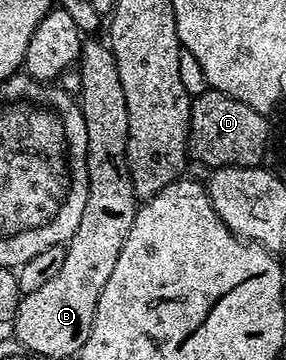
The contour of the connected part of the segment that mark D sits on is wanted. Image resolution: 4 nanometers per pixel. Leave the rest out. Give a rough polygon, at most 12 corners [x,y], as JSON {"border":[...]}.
{"border":[[212,88],[193,98],[188,157],[261,166],[266,115]]}

